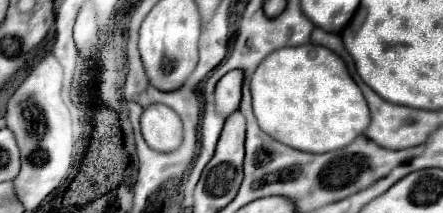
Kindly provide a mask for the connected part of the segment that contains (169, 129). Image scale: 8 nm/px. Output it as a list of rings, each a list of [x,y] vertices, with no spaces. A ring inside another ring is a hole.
[[[161,103],[149,105],[143,111],[141,131],[145,143],[159,153],[171,153],[183,143],[183,123],[179,115]]]

